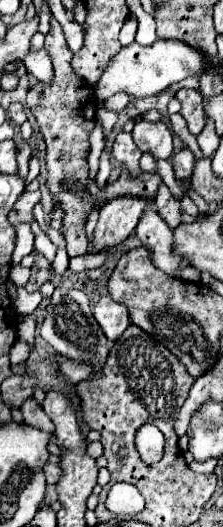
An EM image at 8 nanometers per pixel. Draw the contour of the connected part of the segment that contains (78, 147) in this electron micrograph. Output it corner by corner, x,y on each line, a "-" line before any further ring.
54,16
50,18
50,30
44,40
44,50
50,54
52,64
54,64
54,82
50,86
36,84
34,88
30,88
26,102
32,108
32,114
36,116
40,132
44,134
44,140
46,140
48,188
54,194
54,202
60,202
62,210
66,212
62,222
64,222
64,238
66,238
68,256
80,256
80,254
84,254
84,246
86,246
84,224
86,224
88,212
96,200
104,204
104,202
112,200
114,196
122,196
122,194
144,196
144,198
152,200
156,196
156,190
158,190
162,178
158,174
142,172
142,176
138,176
138,180
134,180
134,176
130,176
130,172
124,170
124,180
116,180
116,182
108,184
104,190
100,190
96,186
96,182
88,178
87,157
90,151
88,136
94,128
96,96
94,96
90,84
86,84
86,80
82,80
80,76
76,76
72,72
72,66
70,66
72,52
68,50
64,34
62,34
62,26
56,22

